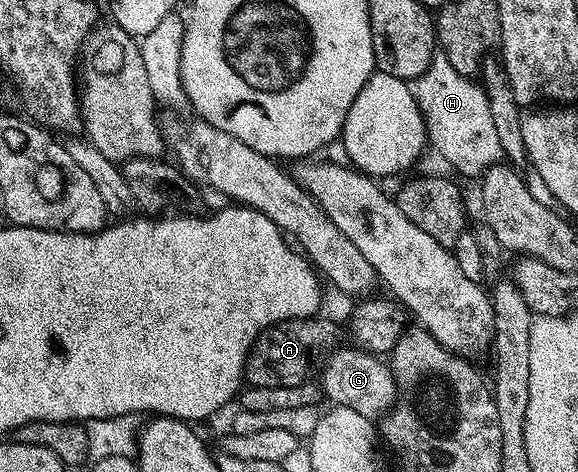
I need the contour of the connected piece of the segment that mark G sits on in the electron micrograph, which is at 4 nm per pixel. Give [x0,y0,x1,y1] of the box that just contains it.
[320,348,396,419]

